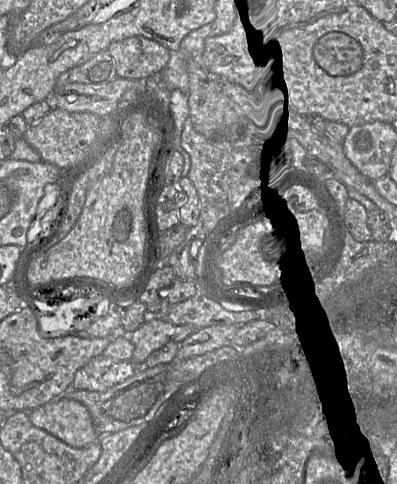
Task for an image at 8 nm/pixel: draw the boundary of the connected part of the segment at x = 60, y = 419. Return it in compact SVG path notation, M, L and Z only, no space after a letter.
M66 396L29 411L29 419L35 427L71 447L87 447L98 441L98 434L86 406Z

